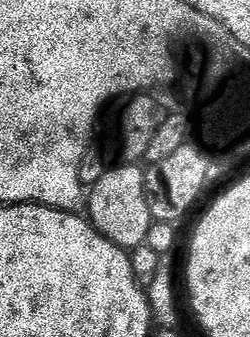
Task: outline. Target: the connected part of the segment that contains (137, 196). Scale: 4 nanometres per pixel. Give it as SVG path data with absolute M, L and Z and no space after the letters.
M111 167L102 175L100 182L89 185L88 219L101 236L116 246L127 250L141 249L148 238L148 230L155 224L146 197L146 178L141 167L121 167Z

